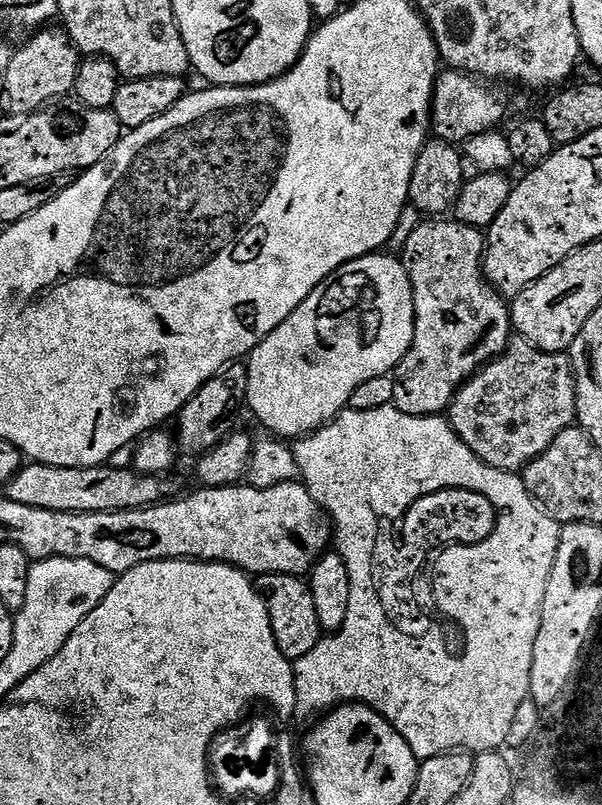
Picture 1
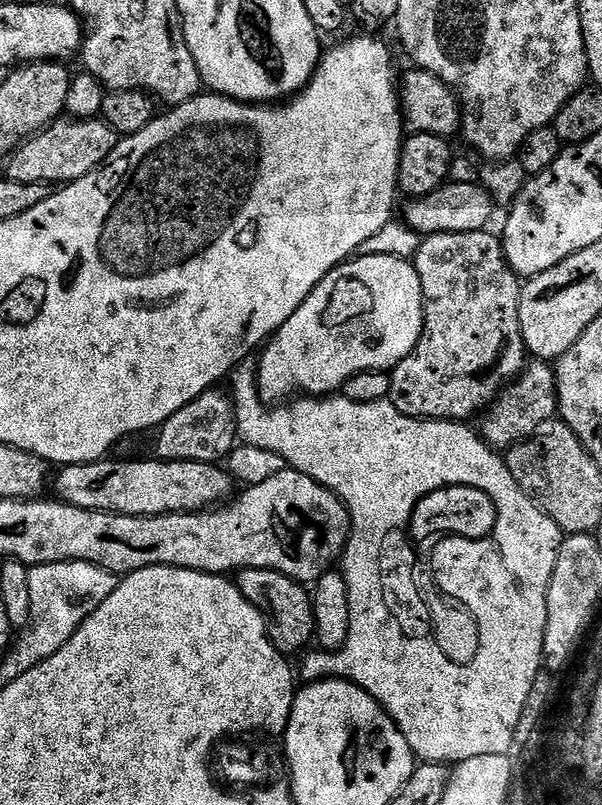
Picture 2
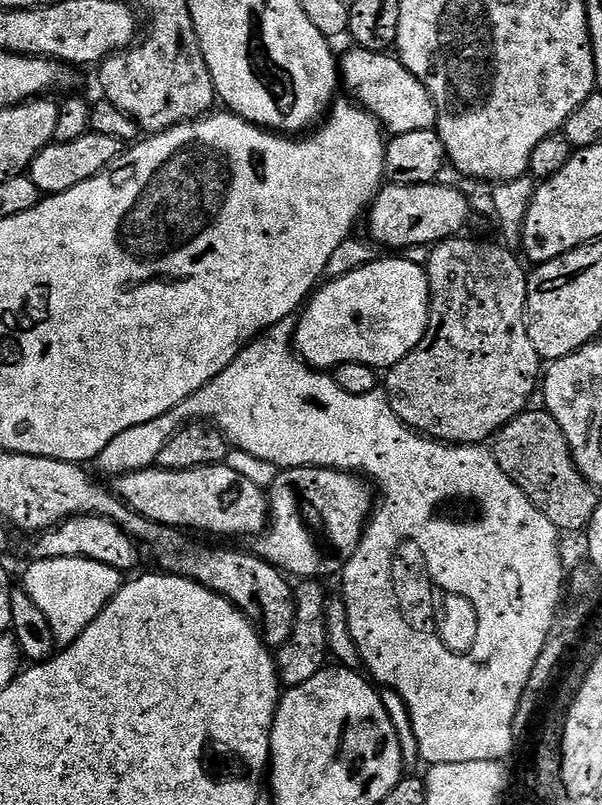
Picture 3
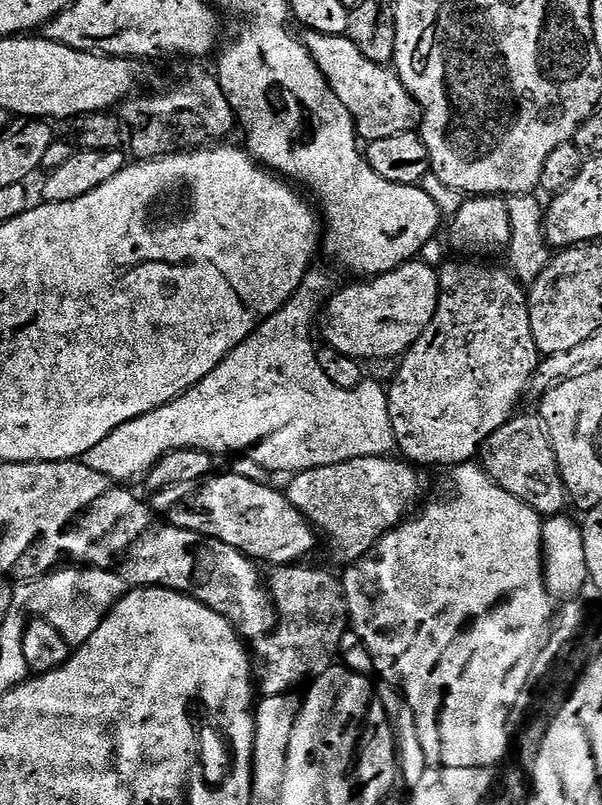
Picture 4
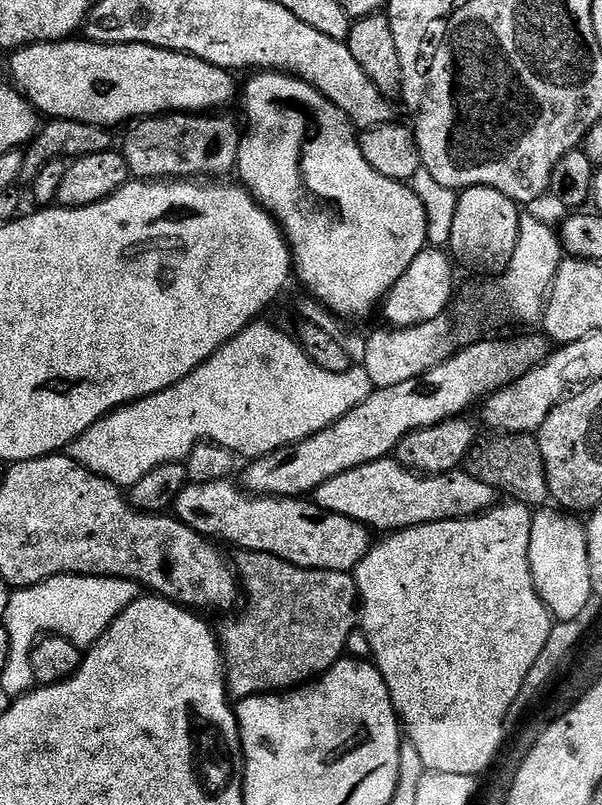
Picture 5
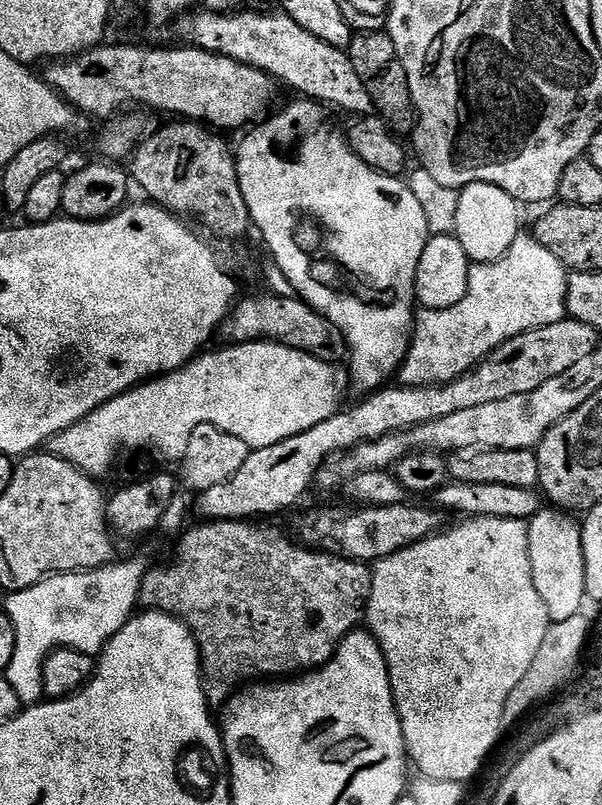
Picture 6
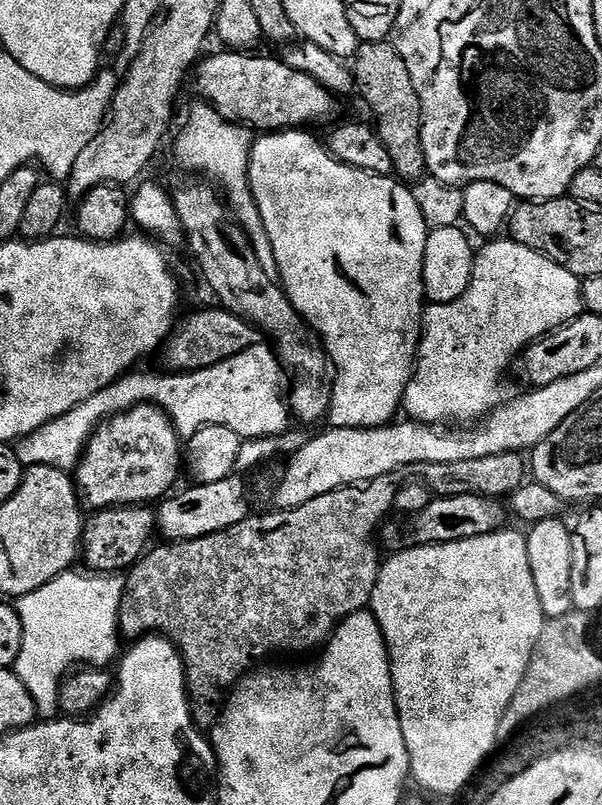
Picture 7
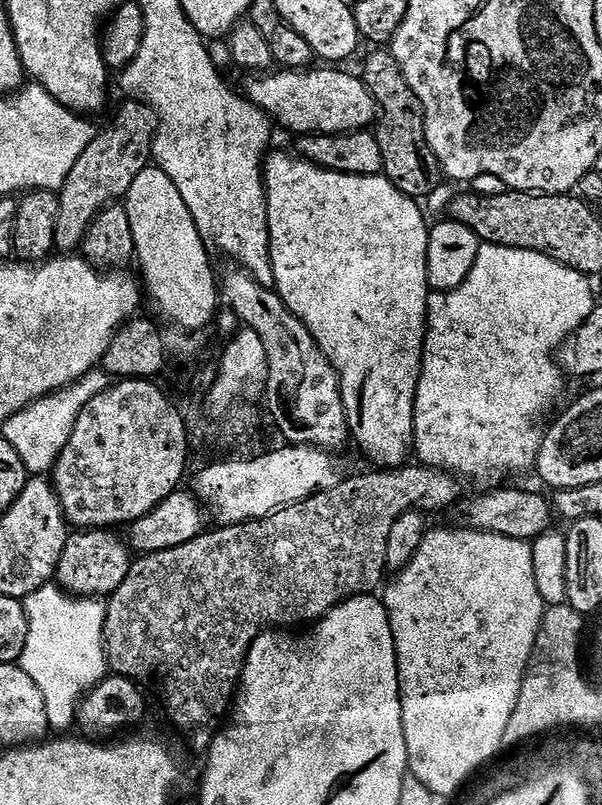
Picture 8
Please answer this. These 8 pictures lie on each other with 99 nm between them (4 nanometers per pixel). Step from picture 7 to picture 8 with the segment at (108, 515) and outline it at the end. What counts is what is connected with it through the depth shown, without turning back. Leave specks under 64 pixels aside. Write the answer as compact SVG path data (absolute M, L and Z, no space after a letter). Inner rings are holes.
M102 528L73 531L56 567L55 583L69 596L111 598L118 590L118 586L126 582L126 574L130 574L134 563L129 545L125 541L123 544L116 534L115 531Z

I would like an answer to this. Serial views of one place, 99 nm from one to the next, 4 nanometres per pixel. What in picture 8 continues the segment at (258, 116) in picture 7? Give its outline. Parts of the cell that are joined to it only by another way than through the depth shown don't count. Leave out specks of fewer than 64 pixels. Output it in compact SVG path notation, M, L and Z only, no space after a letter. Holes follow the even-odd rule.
M320 66L317 72L312 72L313 70L272 70L267 74L257 75L248 84L248 92L246 91L247 99L251 100L253 104L261 108L264 113L270 117L277 125L280 124L288 132L296 132L297 137L307 136L309 134L319 134L322 132L359 132L361 130L367 129L369 125L377 119L378 116L378 101L375 96L370 94L370 90L365 86L363 79L359 75L351 76L348 72L339 72L341 69L336 66Z

